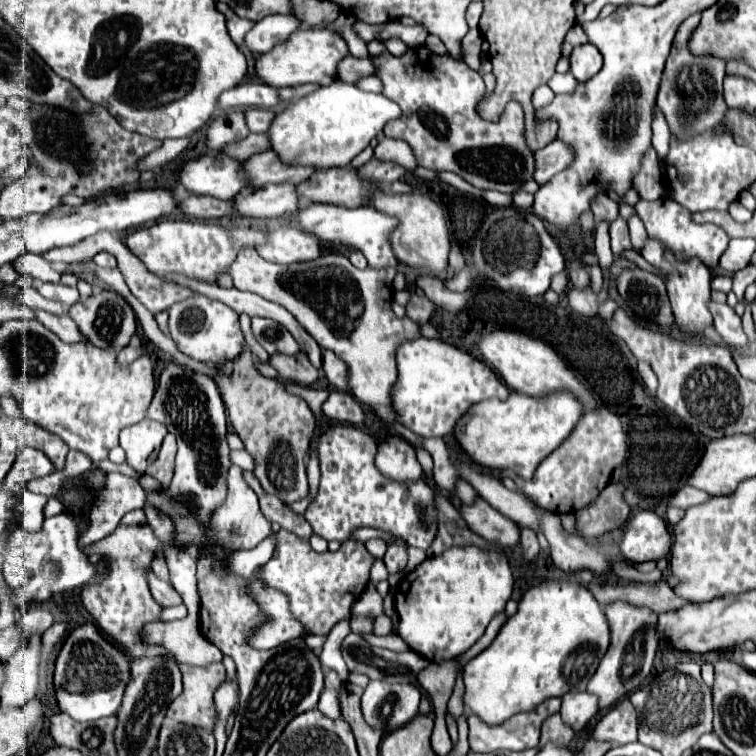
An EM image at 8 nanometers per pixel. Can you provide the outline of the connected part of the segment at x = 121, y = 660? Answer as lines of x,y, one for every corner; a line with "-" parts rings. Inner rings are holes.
95,624
75,628
65,640
55,662
55,698
61,712
77,722
115,716
121,708
125,686
131,680
131,658
117,644
107,640

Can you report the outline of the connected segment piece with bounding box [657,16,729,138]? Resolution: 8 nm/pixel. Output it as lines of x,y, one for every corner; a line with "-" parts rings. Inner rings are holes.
693,16
687,18
673,40
663,78
659,84
659,96
657,96
657,106
663,110
667,124
671,132
679,138
703,132
707,128
713,128
723,122
729,106
725,106
725,98
721,94
723,90
723,78
725,78
725,62
715,56
693,56
689,50
689,36
695,30
-
699,70
699,78
697,78

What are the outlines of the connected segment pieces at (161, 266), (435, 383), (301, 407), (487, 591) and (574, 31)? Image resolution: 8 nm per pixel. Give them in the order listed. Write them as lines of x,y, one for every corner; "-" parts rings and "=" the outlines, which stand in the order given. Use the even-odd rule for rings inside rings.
157,222
149,228
139,228
127,236
127,248
141,258
149,272
163,276
167,272
179,272
189,278
215,282
215,274
225,272
235,260
241,246
257,246
265,242
265,232
255,228
223,228
203,222
=
423,336
407,340
397,348
395,360
399,376
393,388
393,408
403,426
421,436
445,438
473,404
487,398
505,400
509,396
507,386
489,366
441,340
=
247,344
235,360
219,366
215,382
225,402
233,430
255,460
255,476
259,478
265,492
275,494
285,504
293,504
305,498
309,492
305,460
309,438
313,436
315,428
315,418
307,402
301,396
287,392
281,380
261,376
261,372
255,368
255,356
=
449,548
441,556
425,558
395,588
399,614
397,634
429,662
453,660
467,652
485,632
493,616
505,610
513,592
513,572
503,548
=
575,24
575,26
567,32
567,36
565,36
563,54
571,54
571,50
573,50
575,46
581,46
581,44
585,44
585,42
587,42
587,34
583,32
583,28
581,28
579,24

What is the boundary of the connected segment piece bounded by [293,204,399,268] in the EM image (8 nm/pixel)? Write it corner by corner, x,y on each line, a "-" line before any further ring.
309,204
307,208
297,210
297,214
293,216
293,222
299,224
305,232
317,236
319,240
341,242
345,246
361,250
371,268
387,268
387,266
399,264
397,256
393,254
391,242
389,242
393,228
399,226
399,220
395,216
379,212
373,206
343,208
343,206
335,206
335,204

